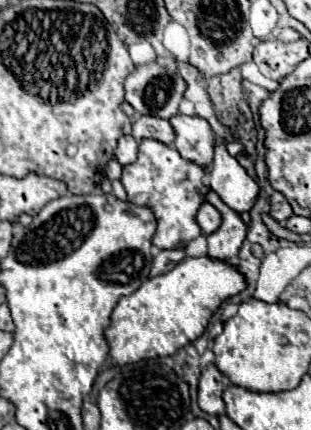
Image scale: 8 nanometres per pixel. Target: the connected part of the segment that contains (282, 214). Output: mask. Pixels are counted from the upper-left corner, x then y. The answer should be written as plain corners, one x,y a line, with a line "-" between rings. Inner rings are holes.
273,192
271,194
271,210
269,210
269,216
271,218
275,218
277,222
285,222
293,212
291,212
291,206
289,206
289,202
283,198
283,194
279,194
279,192

